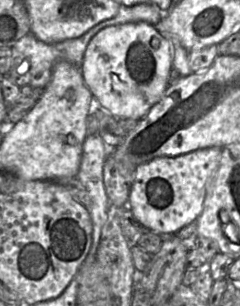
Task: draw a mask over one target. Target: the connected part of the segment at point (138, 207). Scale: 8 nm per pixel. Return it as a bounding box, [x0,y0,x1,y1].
[126,146,222,235]

